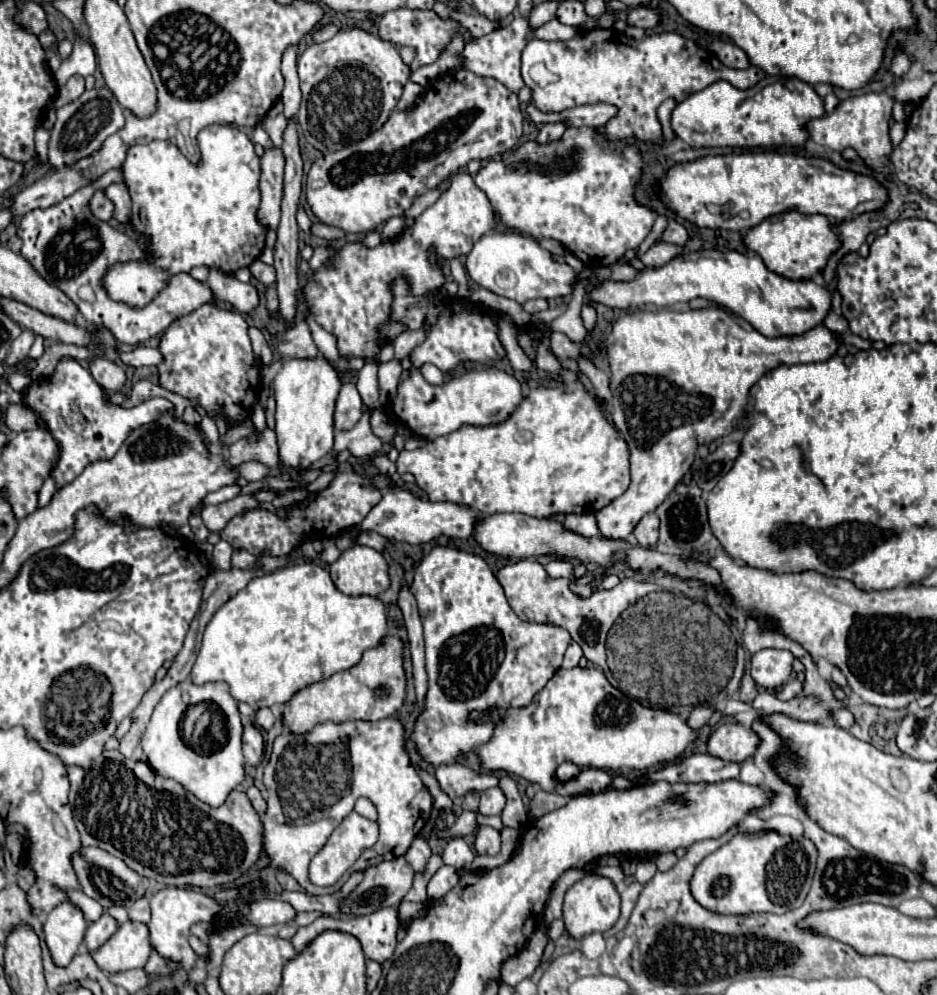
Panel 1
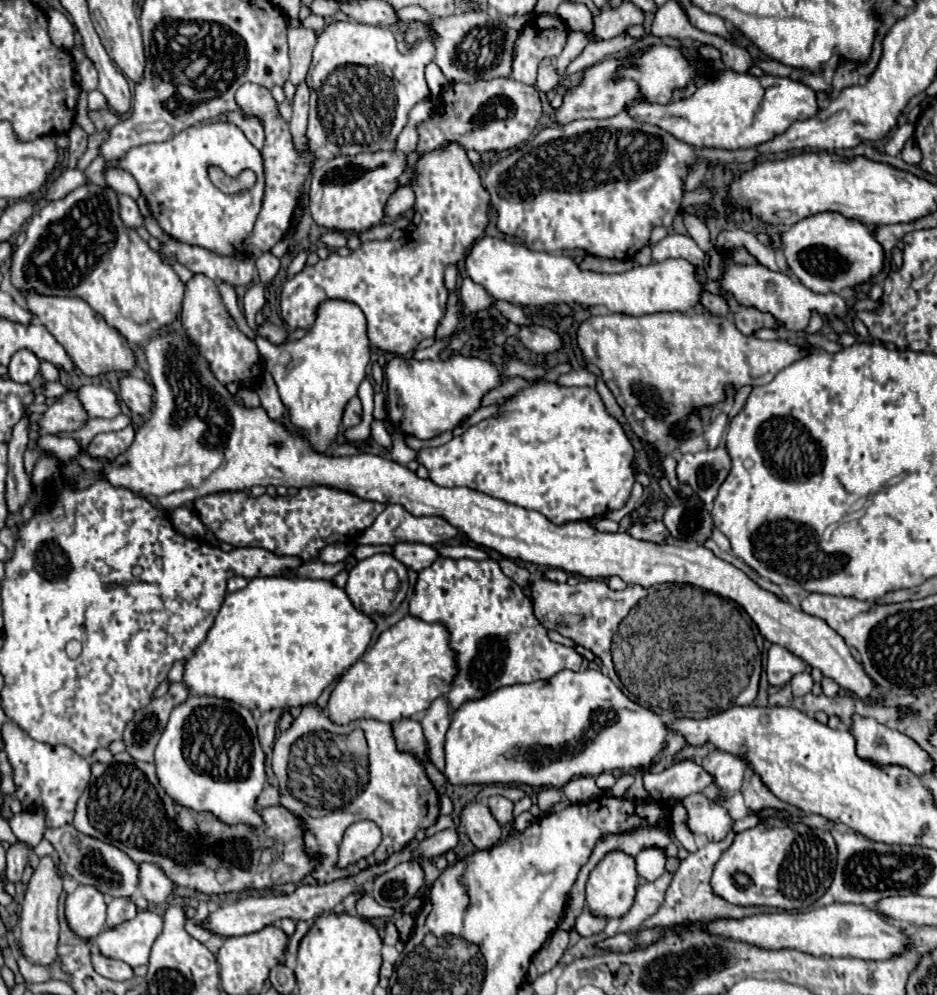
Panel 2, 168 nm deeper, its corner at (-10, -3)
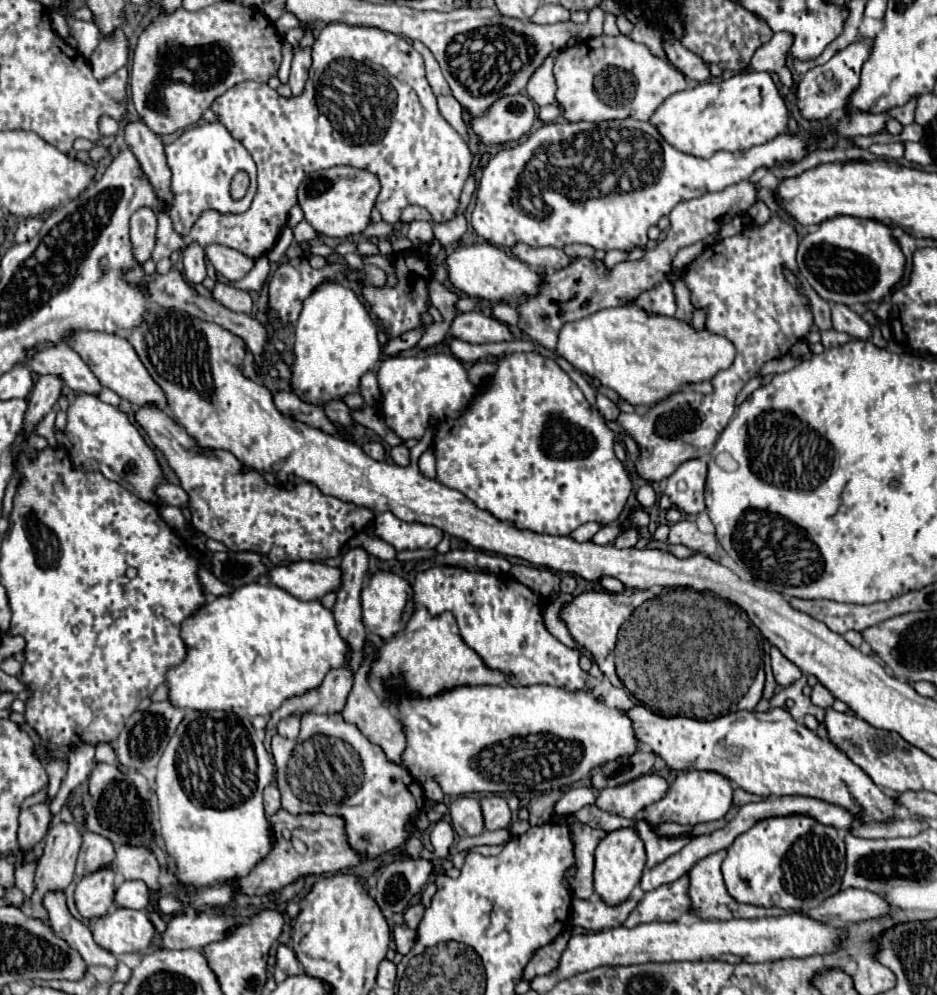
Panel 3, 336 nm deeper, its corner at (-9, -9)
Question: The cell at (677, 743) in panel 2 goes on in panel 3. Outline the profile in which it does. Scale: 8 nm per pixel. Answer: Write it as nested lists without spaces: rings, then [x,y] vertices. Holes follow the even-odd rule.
[[[637,747],[637,751],[629,757],[629,759],[615,759],[609,763],[603,763],[599,767],[595,767],[591,771],[591,787],[595,791],[599,789],[607,789],[607,787],[617,787],[623,783],[629,783],[641,775],[647,775],[653,771],[655,765],[655,755],[651,753],[651,749],[641,749]]]

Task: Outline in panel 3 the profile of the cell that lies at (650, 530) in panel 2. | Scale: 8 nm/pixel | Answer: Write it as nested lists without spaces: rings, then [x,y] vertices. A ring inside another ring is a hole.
[[[625,529],[617,539],[615,539],[615,547],[617,549],[629,549],[629,547],[633,547],[635,543],[637,543],[637,529]]]

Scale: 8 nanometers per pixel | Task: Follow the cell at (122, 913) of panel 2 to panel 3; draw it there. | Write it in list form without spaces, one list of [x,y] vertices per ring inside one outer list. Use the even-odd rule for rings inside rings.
[[[139,879],[123,881],[115,893],[115,903],[127,909],[145,909],[149,905],[149,893],[149,887]]]

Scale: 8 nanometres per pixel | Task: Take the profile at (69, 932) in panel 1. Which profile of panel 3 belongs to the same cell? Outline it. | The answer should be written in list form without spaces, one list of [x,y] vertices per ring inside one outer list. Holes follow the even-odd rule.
[[[111,865],[85,875],[75,889],[75,903],[83,917],[101,917],[113,907],[115,871]]]

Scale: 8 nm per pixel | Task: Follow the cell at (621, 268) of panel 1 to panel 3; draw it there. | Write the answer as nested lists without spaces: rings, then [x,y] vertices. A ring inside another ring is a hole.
[[[515,243],[511,247],[511,255],[515,259],[519,259],[521,263],[529,265],[531,269],[539,269],[539,267],[547,267],[547,269],[563,269],[569,265],[567,255],[563,253],[563,249],[557,247],[529,247],[525,243]]]

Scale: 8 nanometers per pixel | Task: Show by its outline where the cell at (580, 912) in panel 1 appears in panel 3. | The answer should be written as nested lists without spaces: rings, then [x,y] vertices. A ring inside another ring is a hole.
[[[621,827],[607,833],[595,849],[595,893],[599,893],[609,905],[619,905],[619,901],[625,901],[639,883],[645,863],[645,845],[635,827]]]

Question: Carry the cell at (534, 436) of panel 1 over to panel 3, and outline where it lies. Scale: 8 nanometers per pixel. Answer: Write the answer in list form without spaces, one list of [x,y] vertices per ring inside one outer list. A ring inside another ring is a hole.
[[[527,351],[527,353],[503,353],[497,357],[497,369],[495,373],[487,379],[483,387],[479,387],[477,395],[471,399],[471,403],[461,411],[457,419],[443,419],[435,427],[435,439],[433,439],[433,451],[437,457],[437,481],[443,483],[449,489],[461,491],[469,501],[473,501],[479,509],[491,513],[499,521],[513,523],[517,529],[523,531],[533,531],[533,533],[549,533],[549,535],[569,535],[575,531],[579,525],[587,521],[595,521],[599,525],[609,525],[617,521],[619,513],[623,511],[627,497],[631,495],[631,481],[625,473],[623,463],[615,457],[613,451],[615,445],[615,435],[613,431],[605,425],[601,413],[591,407],[577,387],[577,383],[571,381],[571,377],[557,365],[555,359],[543,357],[539,351]]]

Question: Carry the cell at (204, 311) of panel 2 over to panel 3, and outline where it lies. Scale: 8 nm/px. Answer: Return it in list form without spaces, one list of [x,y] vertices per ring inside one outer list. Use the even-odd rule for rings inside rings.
[[[189,243],[183,251],[183,275],[193,285],[201,283],[207,277],[205,263],[203,263],[203,247],[199,243]]]

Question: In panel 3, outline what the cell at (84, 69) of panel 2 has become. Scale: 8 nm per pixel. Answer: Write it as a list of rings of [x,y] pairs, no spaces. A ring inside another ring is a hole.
[[[115,29],[107,37],[103,37],[103,41],[99,43],[99,49],[91,53],[89,63],[93,67],[95,77],[105,79],[107,75],[121,69],[127,63],[127,57],[129,57],[127,35],[123,33],[123,29]]]

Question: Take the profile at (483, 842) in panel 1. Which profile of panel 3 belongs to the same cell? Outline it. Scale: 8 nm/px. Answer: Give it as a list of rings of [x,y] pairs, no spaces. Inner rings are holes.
[[[459,797],[451,803],[449,807],[451,813],[451,825],[455,827],[455,831],[459,833],[459,837],[469,835],[481,835],[483,829],[483,815],[479,813],[479,801],[473,797]]]

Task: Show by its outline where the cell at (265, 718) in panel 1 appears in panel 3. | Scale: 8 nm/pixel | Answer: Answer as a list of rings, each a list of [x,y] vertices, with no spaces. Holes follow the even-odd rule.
[[[285,717],[277,725],[277,733],[287,739],[295,739],[299,735],[299,717]]]

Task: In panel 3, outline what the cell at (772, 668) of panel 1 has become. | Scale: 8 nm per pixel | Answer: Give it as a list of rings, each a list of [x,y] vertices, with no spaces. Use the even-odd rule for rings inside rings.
[[[771,647],[771,667],[773,667],[775,681],[781,687],[787,687],[787,685],[795,683],[803,675],[801,669],[795,663],[791,663],[777,647]]]

